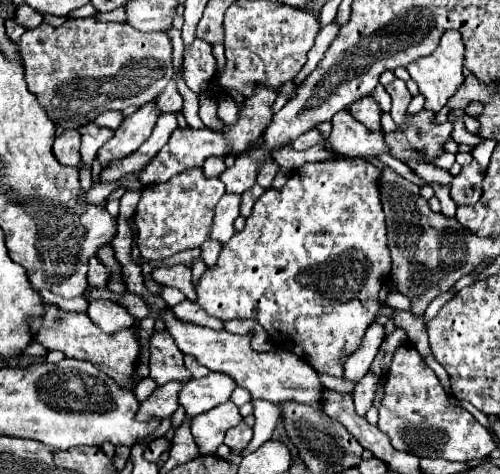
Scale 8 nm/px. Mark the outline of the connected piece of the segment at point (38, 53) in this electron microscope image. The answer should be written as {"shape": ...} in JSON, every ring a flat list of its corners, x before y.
{"shape":[[94,17,74,21,66,19,60,27,48,27,42,23,36,31,26,31,18,45,28,91,38,97,46,115,62,129,80,129,106,111,142,107,156,99,174,75,170,37,166,33,142,33,128,27,128,23,102,23]]}

